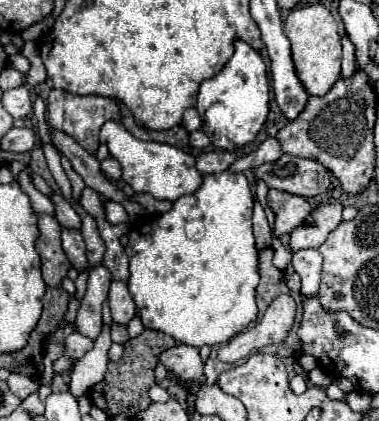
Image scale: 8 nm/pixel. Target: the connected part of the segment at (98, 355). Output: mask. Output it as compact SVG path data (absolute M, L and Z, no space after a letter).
M109 325L103 327L101 335L95 339L95 347L85 353L79 363L75 363L73 369L73 377L71 377L71 393L73 397L81 397L87 395L89 389L99 383L105 377L105 369L107 369L107 351L111 347L111 337L109 337Z

